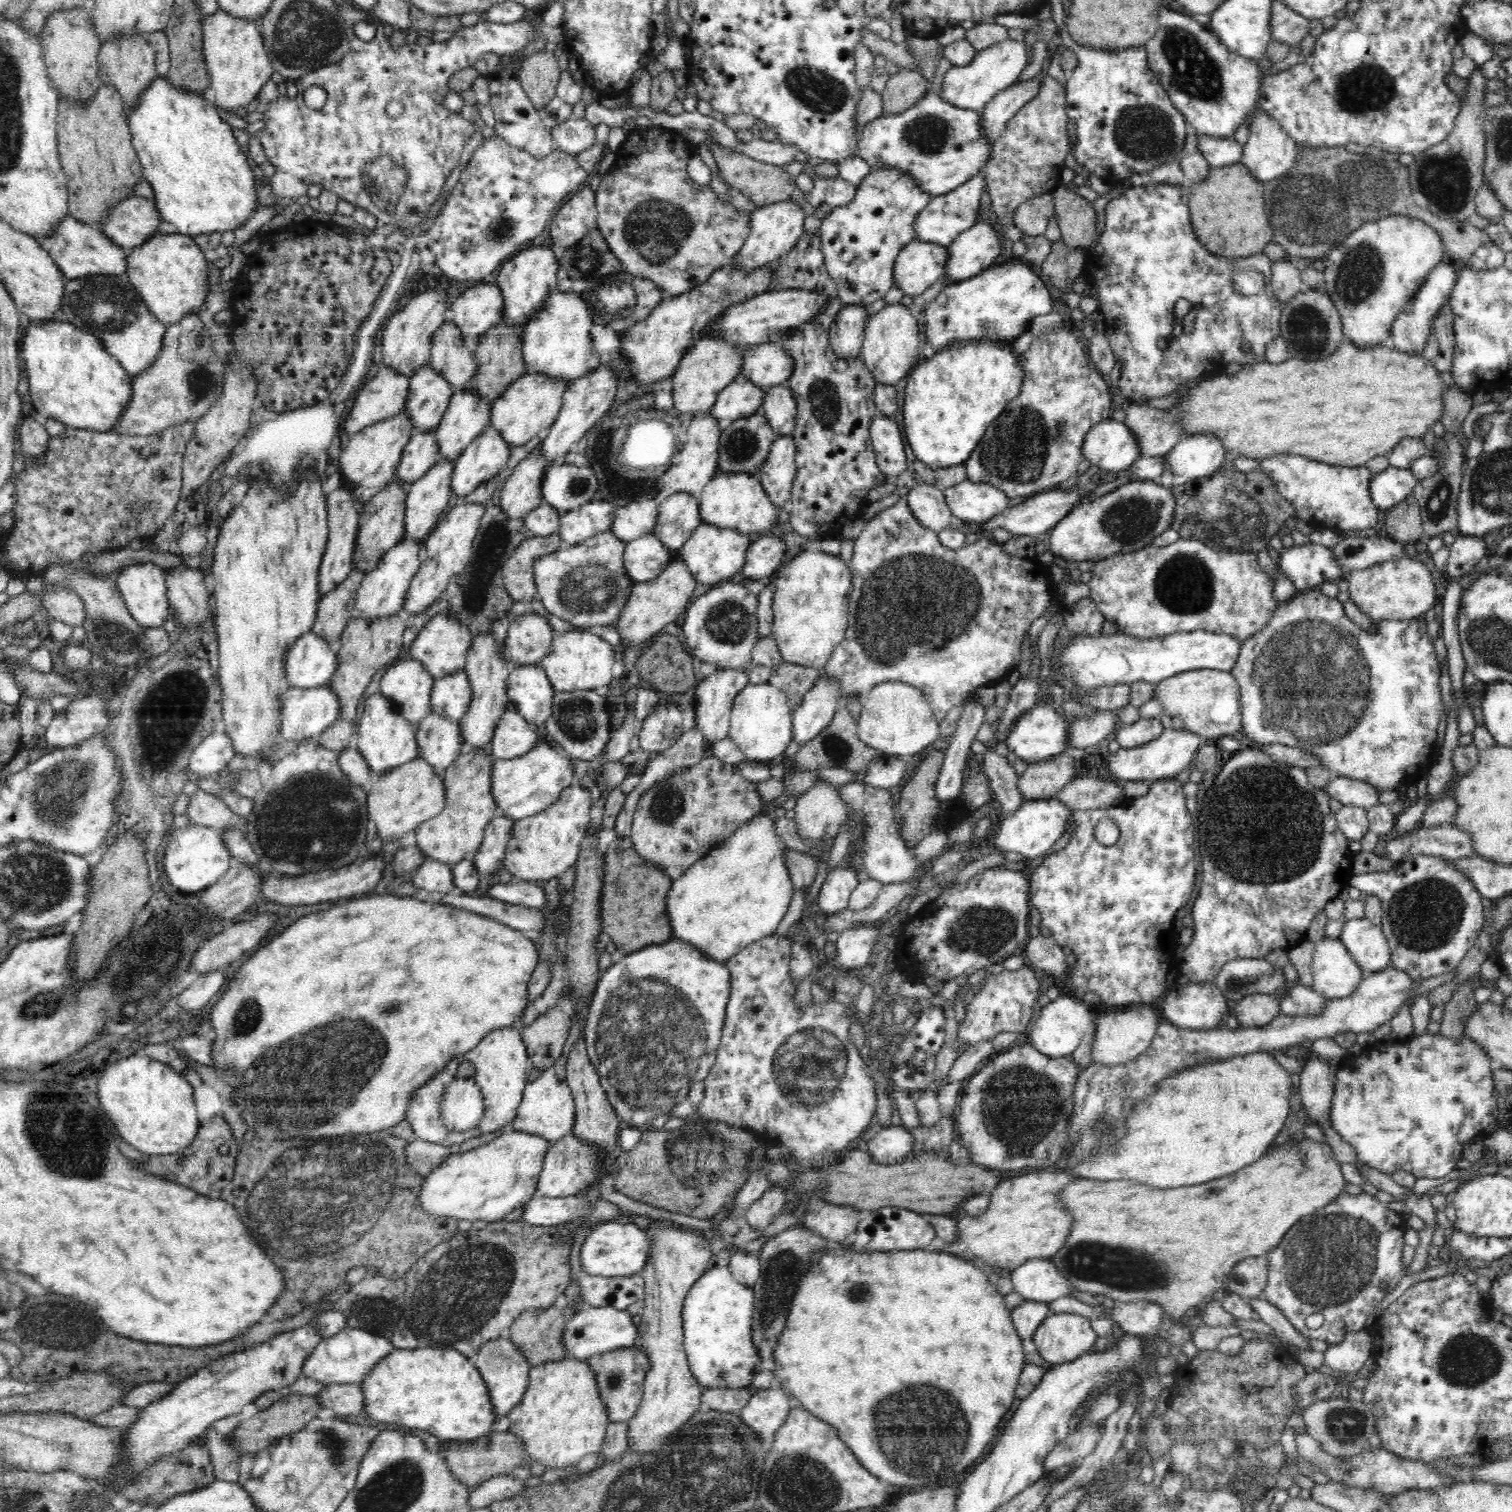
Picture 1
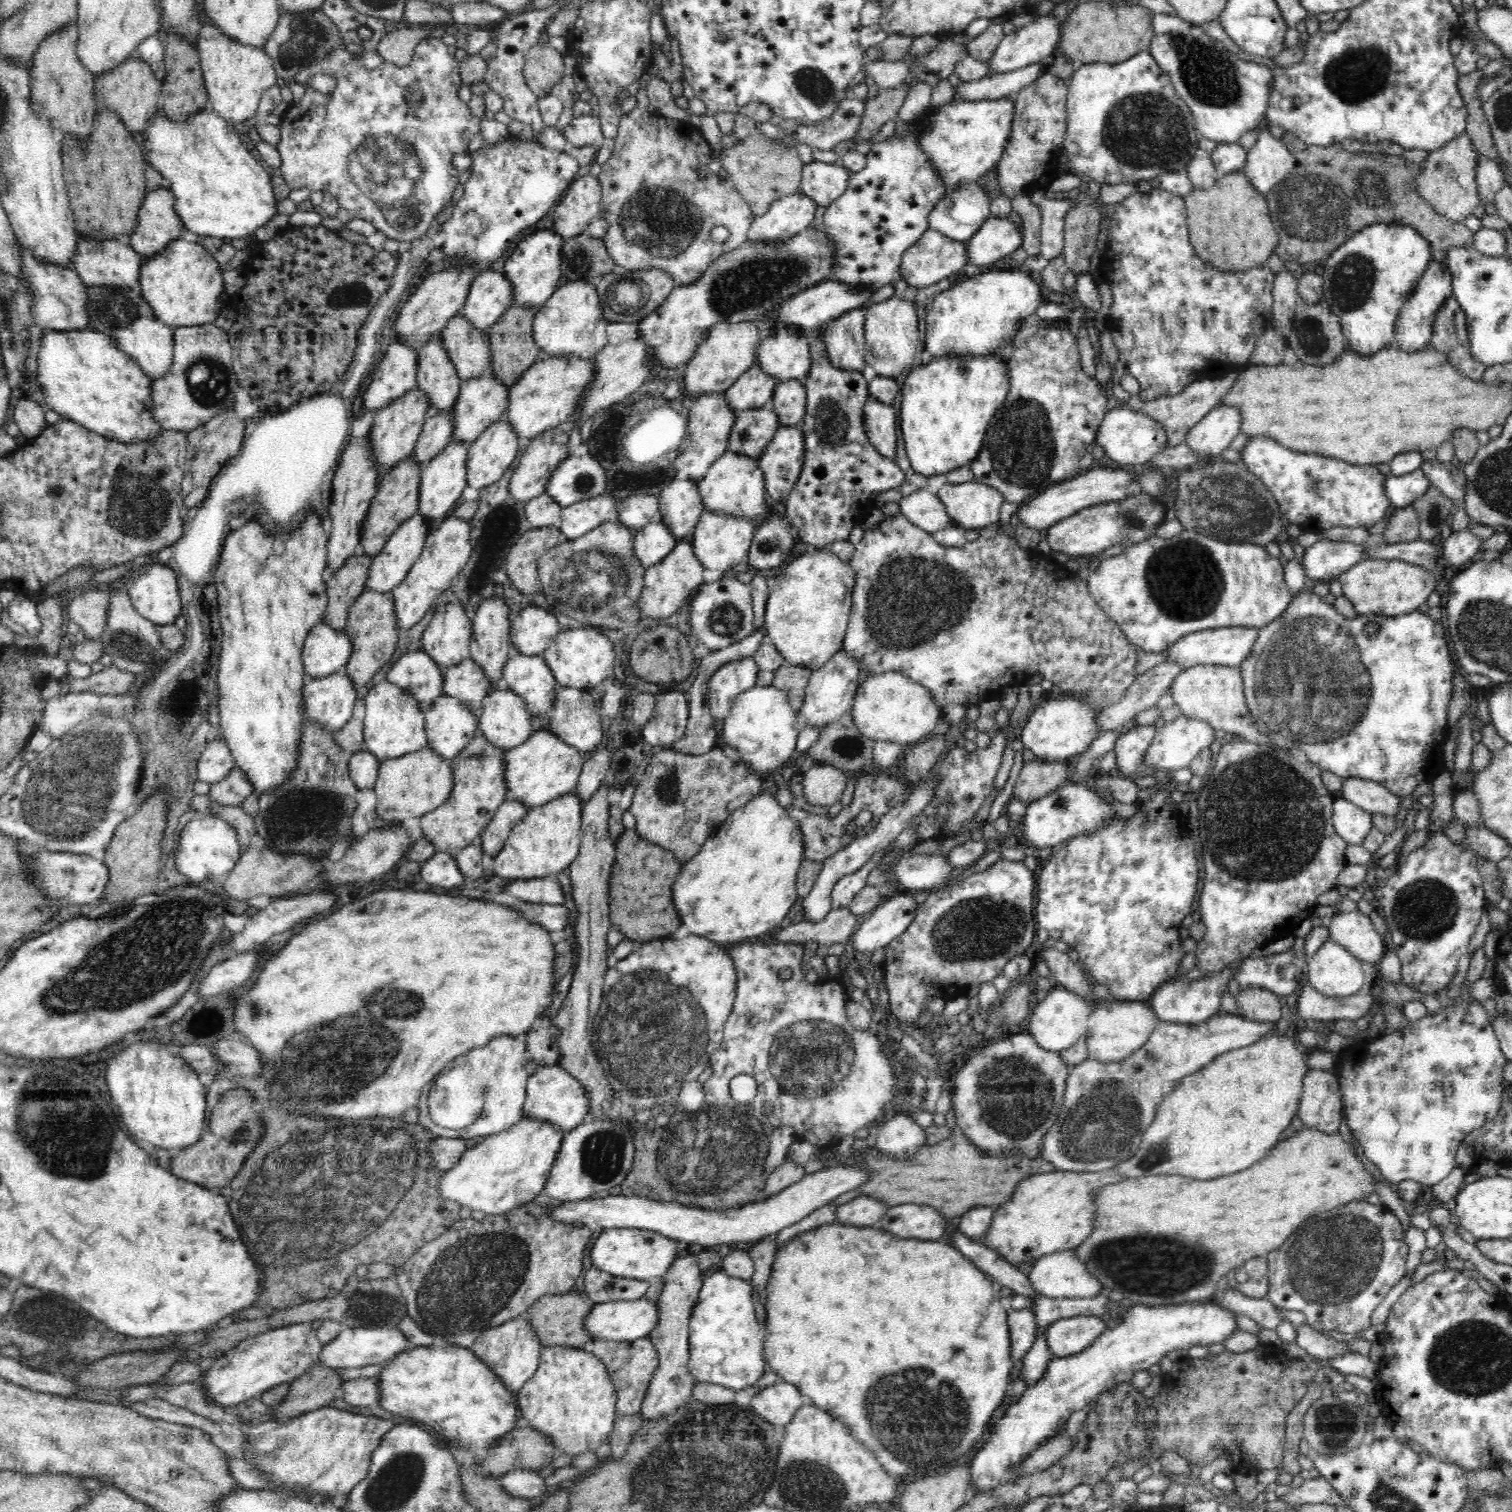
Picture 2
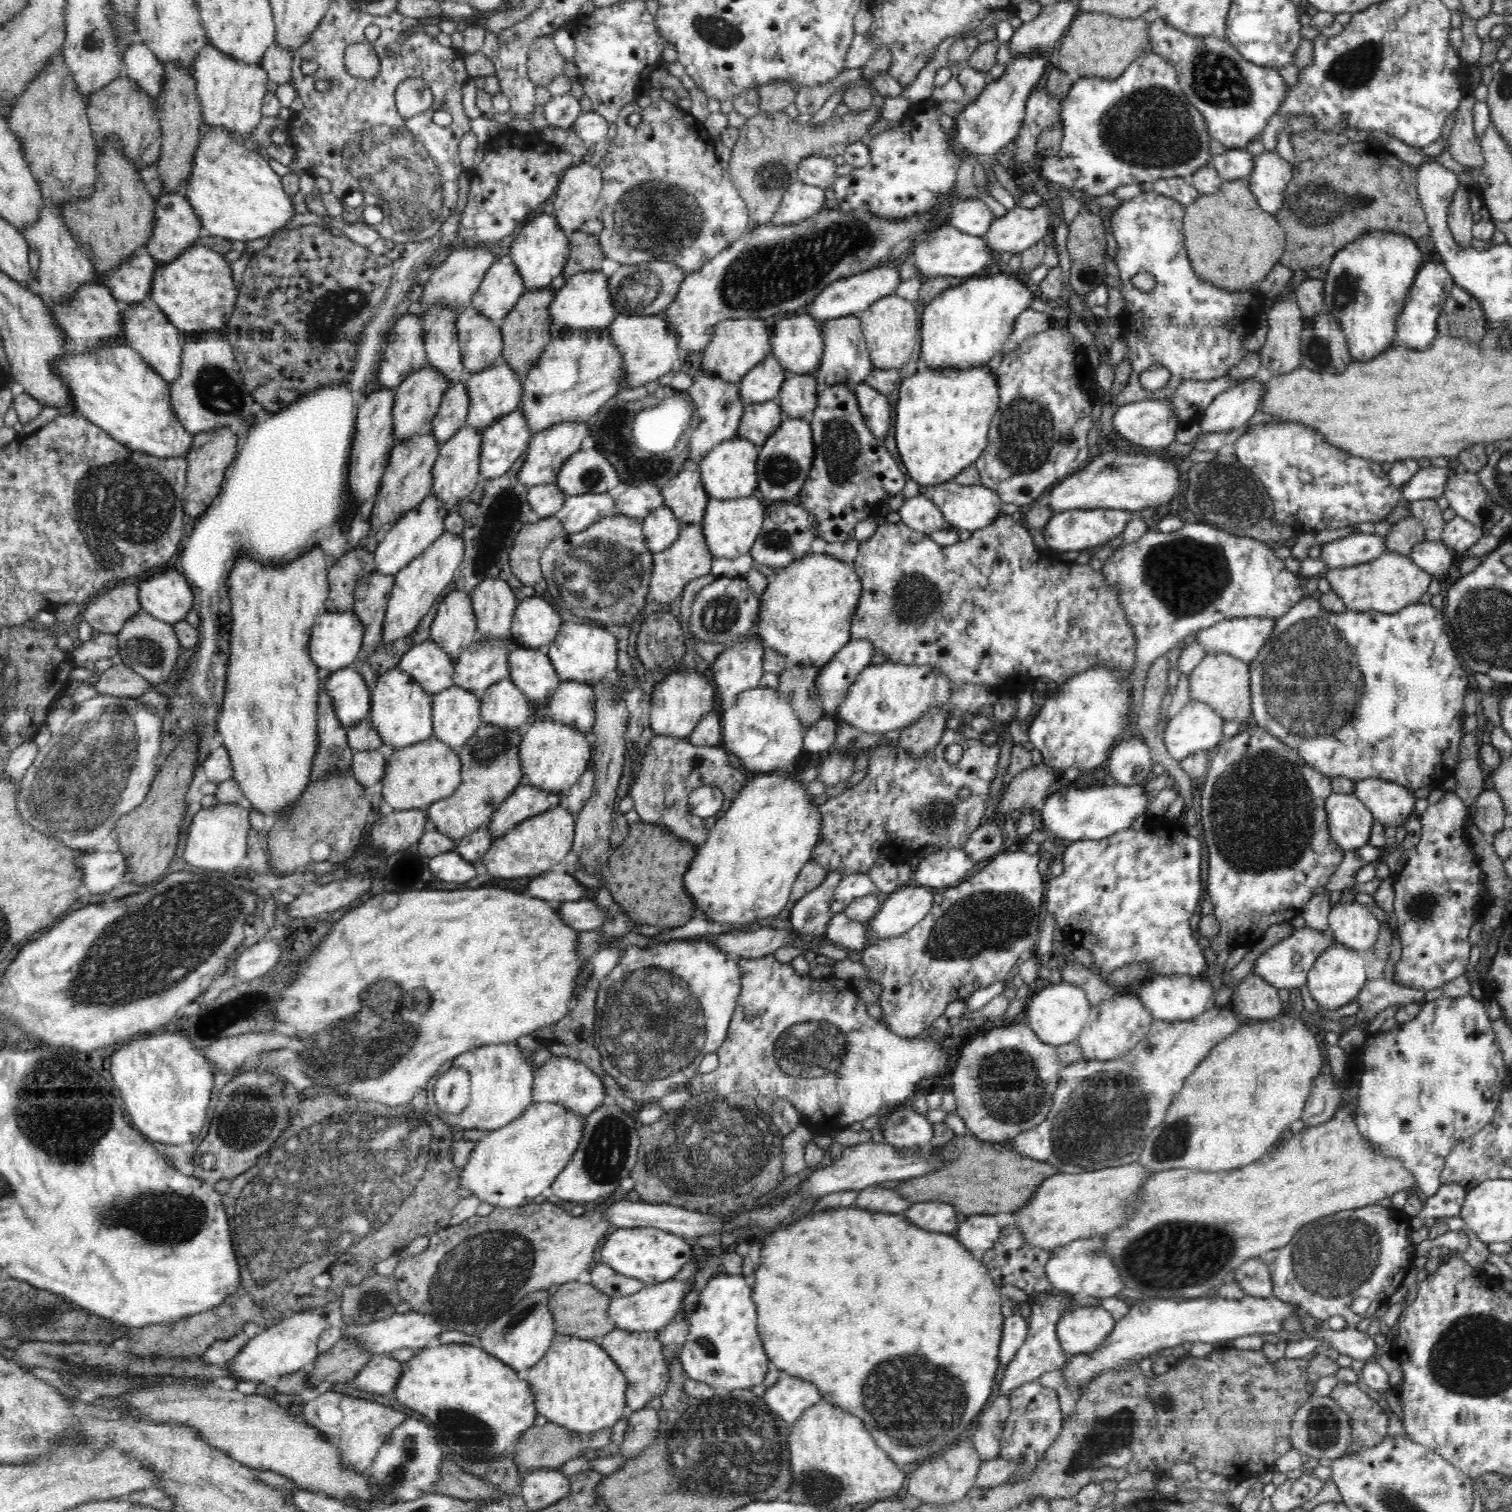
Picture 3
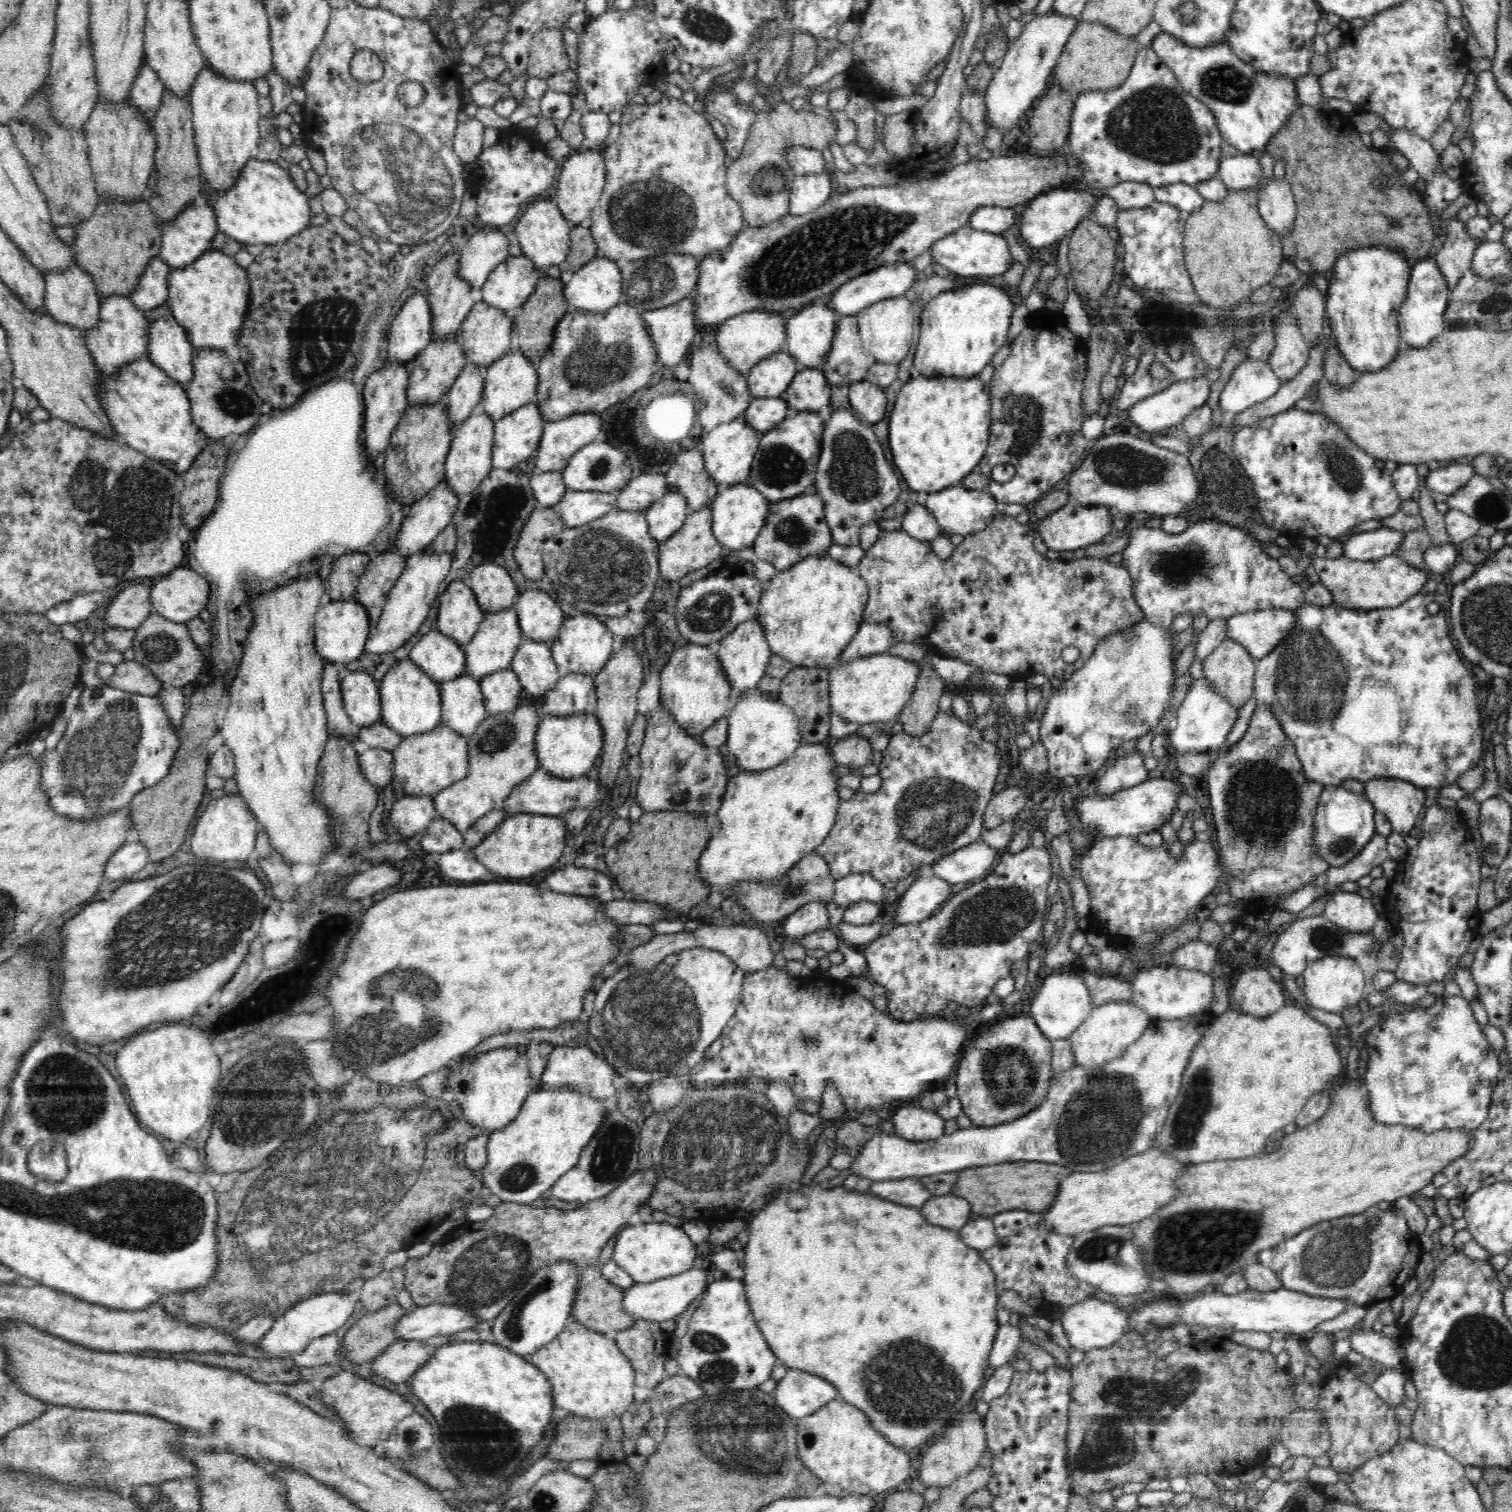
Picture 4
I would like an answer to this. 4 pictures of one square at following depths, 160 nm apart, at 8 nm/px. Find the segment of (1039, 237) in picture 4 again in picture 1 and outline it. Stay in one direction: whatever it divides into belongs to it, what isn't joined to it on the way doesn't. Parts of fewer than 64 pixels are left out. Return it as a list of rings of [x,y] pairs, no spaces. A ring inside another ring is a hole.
[[[974,223],[973,227],[961,232],[948,246],[949,257],[944,274],[947,282],[953,284],[968,279],[995,264],[996,258],[1000,256],[1003,239],[999,229],[991,223]]]

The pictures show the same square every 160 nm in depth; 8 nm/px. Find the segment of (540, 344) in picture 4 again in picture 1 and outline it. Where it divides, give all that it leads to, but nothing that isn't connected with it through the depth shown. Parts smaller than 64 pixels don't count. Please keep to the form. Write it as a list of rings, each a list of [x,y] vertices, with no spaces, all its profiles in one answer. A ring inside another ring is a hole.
[[[500,323],[487,331],[482,339],[472,347],[474,357],[478,360],[478,374],[474,375],[468,384],[472,393],[478,393],[478,397],[494,402],[515,380],[527,374],[524,355],[522,355],[522,332],[524,332],[524,327]]]

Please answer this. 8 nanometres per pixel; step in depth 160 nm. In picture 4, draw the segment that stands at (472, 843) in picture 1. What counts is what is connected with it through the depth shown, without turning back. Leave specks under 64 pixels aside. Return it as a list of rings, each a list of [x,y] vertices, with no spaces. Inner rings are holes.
[[[521,703],[512,713],[500,712],[500,714],[488,715],[469,738],[467,744],[469,752],[467,775],[462,780],[450,784],[448,788],[442,788],[434,796],[433,802],[437,817],[448,820],[448,823],[454,825],[460,833],[466,833],[491,810],[502,809],[506,797],[517,787],[517,784],[539,769],[535,751],[535,734],[541,718],[542,714],[536,712],[533,707],[521,705]]]

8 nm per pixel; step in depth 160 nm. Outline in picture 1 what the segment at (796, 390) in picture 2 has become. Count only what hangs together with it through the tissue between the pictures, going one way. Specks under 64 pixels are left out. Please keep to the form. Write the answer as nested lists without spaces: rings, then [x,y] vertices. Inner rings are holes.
[[[787,381],[766,389],[766,398],[760,412],[766,417],[777,437],[788,436],[794,432],[797,405]]]

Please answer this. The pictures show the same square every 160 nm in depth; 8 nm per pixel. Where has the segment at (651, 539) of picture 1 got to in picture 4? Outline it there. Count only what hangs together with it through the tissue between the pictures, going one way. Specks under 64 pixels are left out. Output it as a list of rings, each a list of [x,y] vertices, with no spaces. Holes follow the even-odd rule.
[[[668,490],[645,512],[649,535],[660,543],[664,542],[684,524],[689,512],[685,498]]]

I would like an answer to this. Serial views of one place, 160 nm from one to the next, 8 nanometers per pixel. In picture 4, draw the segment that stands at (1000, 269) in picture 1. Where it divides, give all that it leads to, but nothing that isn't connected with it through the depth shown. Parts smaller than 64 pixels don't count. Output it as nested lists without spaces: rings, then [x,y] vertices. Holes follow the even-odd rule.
[[[972,284],[968,288],[956,288],[954,291],[940,293],[926,304],[920,316],[921,332],[914,366],[926,377],[977,377],[991,363],[993,357],[1004,350],[1013,310],[1014,302],[1008,292],[994,284]]]

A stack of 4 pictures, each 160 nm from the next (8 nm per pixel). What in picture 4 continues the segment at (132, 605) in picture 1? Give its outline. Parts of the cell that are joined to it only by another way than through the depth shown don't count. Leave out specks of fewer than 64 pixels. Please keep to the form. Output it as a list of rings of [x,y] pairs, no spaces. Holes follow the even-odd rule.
[[[188,564],[176,567],[151,586],[150,603],[154,612],[168,620],[185,623],[206,608],[211,588],[204,576]]]

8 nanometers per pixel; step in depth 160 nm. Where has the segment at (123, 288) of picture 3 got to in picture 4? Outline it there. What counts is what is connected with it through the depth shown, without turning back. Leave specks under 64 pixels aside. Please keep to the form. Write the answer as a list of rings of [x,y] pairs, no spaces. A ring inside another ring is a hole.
[[[159,256],[146,265],[137,287],[128,296],[138,310],[151,311],[166,302],[169,295],[167,276],[170,271],[171,266]]]

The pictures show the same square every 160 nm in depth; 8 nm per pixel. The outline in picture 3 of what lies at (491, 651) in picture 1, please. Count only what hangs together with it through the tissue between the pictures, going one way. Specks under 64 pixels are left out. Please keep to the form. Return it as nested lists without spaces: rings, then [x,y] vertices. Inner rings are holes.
[[[498,576],[484,578],[470,594],[477,638],[508,640],[518,601],[510,585]]]

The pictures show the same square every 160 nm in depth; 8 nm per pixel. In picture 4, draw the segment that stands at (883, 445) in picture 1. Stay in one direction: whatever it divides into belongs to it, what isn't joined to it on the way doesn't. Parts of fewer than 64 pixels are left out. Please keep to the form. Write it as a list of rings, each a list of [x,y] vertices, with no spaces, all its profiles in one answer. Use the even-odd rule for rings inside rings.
[[[866,380],[851,383],[848,388],[851,410],[867,424],[880,422],[886,414],[885,390]]]

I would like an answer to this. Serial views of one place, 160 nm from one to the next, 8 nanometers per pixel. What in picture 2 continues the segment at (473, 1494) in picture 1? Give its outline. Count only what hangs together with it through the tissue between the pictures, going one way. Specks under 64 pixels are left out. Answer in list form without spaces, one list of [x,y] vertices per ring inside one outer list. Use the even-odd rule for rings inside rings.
[[[516,1469],[501,1475],[498,1481],[513,1497],[531,1499],[540,1497],[544,1492],[552,1492],[544,1483],[544,1479],[535,1470]]]

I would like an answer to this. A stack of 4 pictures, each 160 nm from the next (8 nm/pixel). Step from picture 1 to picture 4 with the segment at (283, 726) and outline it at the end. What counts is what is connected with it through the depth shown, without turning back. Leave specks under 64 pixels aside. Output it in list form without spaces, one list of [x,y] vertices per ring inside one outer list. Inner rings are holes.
[[[367,672],[342,674],[341,693],[346,714],[356,729],[381,722],[379,681]]]

